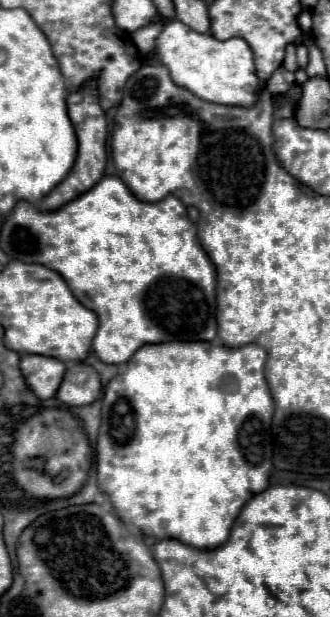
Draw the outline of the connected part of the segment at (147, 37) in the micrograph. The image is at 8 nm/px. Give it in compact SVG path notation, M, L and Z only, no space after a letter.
M153 21L151 25L143 27L143 29L137 29L133 33L133 43L137 45L139 53L141 55L149 55L151 51L155 51L155 41L157 41L157 33L161 33L163 29L163 23L159 21Z

